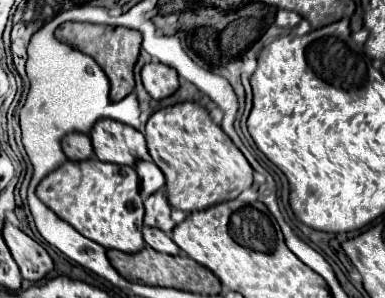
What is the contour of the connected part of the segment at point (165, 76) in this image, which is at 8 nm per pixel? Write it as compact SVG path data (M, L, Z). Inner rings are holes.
M147 63L141 69L141 79L153 99L165 99L179 89L177 73L173 67L167 67L163 63Z

